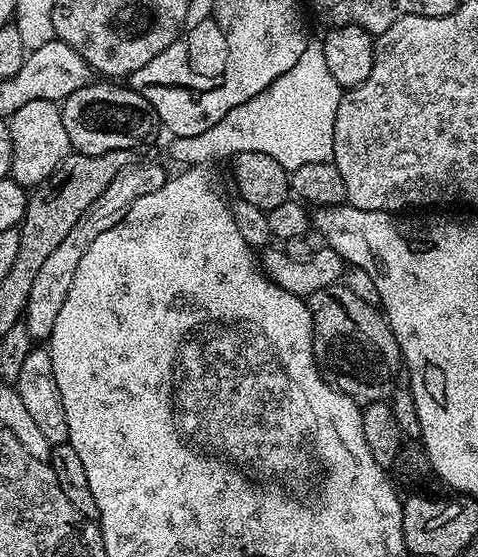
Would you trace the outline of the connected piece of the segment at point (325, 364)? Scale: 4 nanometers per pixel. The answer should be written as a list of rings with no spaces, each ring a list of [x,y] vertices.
[[[343,285],[325,287],[312,293],[308,296],[308,306],[314,330],[314,359],[318,362],[318,370],[322,372],[327,383],[331,383],[337,391],[352,397],[359,405],[389,400],[400,377],[403,362],[402,351],[385,314],[377,306],[356,297],[352,290]]]

